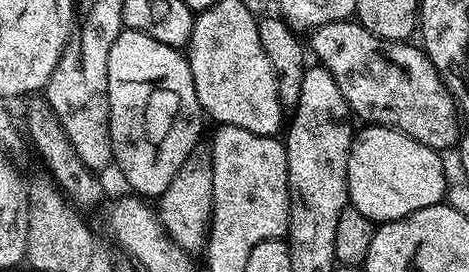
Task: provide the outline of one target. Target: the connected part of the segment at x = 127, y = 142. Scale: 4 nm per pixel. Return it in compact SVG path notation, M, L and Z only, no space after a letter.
M122 28L119 39L111 45L111 55L107 61L107 87L109 88L109 130L111 131L111 147L113 148L113 161L121 168L121 173L125 176L125 181L137 193L142 193L142 198L157 199L161 194L171 187L171 179L175 179L175 171L183 167L187 155L191 155L193 149L198 148L201 137L201 121L203 114L201 104L195 95L195 83L191 79L191 67L188 56L182 50L167 47L167 43L159 43L159 39L151 39L151 35L143 35L143 31Z

